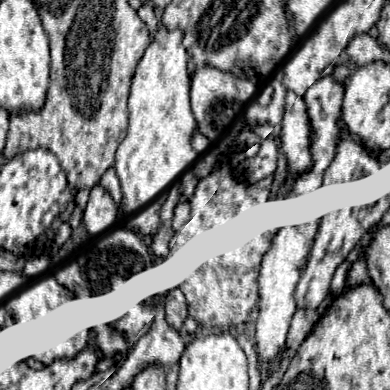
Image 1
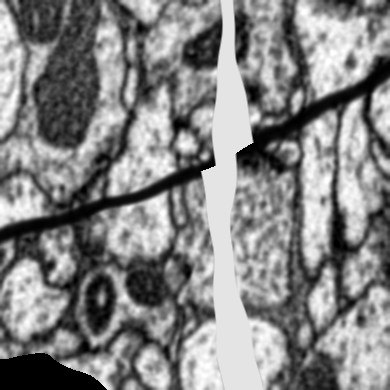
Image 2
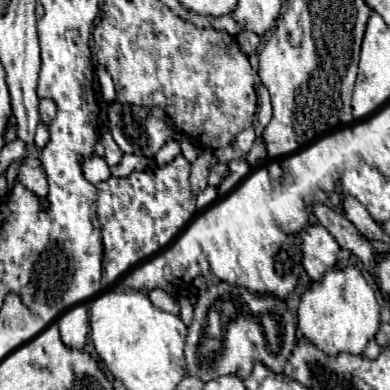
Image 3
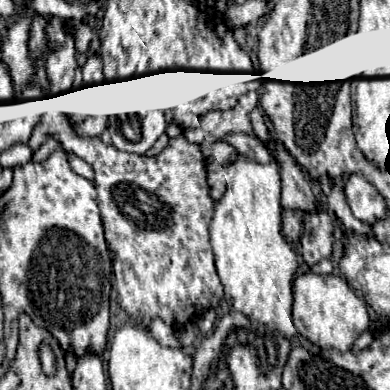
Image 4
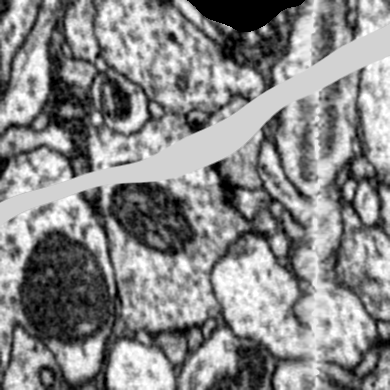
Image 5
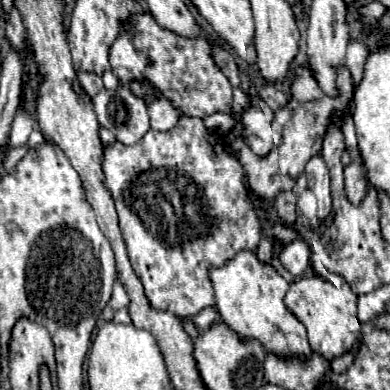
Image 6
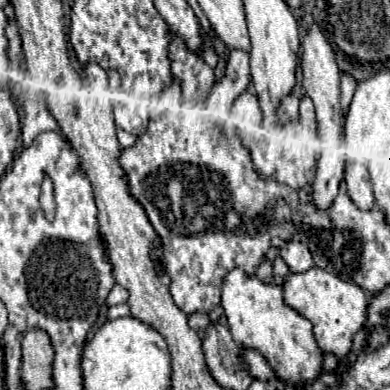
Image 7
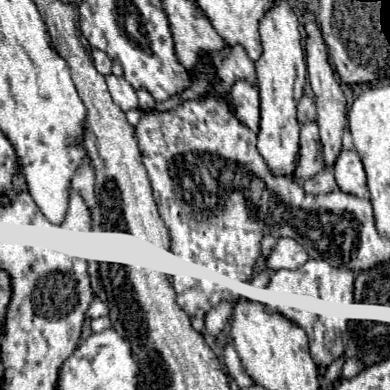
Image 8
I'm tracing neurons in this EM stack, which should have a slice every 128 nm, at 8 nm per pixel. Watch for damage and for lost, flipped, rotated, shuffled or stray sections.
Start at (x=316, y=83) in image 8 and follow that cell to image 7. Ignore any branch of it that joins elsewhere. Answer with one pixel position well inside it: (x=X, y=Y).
(x=326, y=187)

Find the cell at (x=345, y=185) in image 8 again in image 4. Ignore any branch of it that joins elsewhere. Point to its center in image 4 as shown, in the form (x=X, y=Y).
(x=367, y=204)

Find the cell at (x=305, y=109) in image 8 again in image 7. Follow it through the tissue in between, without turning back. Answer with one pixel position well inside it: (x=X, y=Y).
(x=288, y=111)

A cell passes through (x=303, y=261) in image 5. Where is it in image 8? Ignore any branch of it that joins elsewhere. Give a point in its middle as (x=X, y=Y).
(x=288, y=255)

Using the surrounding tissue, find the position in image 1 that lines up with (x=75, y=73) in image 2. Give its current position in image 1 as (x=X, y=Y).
(x=93, y=60)

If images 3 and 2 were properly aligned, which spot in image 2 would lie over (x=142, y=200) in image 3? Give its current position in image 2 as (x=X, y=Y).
(x=255, y=176)

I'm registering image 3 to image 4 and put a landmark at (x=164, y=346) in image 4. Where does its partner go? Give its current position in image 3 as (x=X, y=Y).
(x=149, y=311)

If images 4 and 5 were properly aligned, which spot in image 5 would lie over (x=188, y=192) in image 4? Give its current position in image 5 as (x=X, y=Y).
(x=192, y=209)

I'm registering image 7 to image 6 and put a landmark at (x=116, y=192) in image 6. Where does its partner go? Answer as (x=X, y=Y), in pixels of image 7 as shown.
(x=121, y=189)

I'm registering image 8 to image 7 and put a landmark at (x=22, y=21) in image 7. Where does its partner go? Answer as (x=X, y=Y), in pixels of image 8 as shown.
(x=28, y=14)

